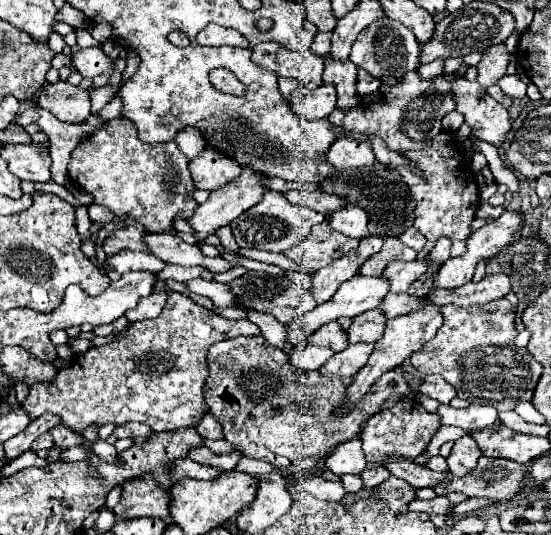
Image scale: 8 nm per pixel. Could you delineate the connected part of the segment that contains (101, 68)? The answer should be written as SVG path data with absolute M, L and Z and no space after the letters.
M88 47L80 49L72 57L72 65L78 69L78 73L84 79L94 79L98 75L112 75L114 73L114 63L116 59L108 57L100 47Z

